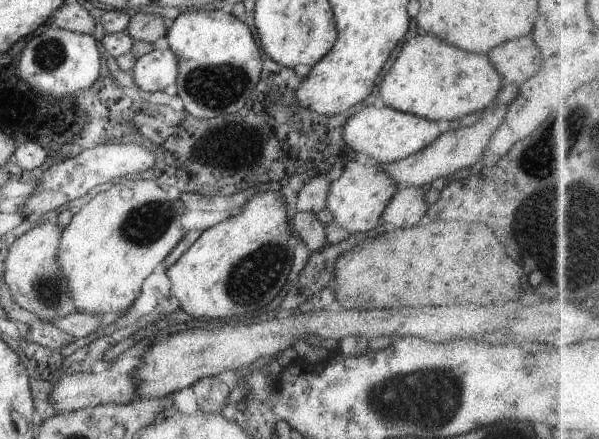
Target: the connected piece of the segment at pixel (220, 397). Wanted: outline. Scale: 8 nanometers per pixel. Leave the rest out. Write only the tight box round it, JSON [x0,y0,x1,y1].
[192,377,229,413]

